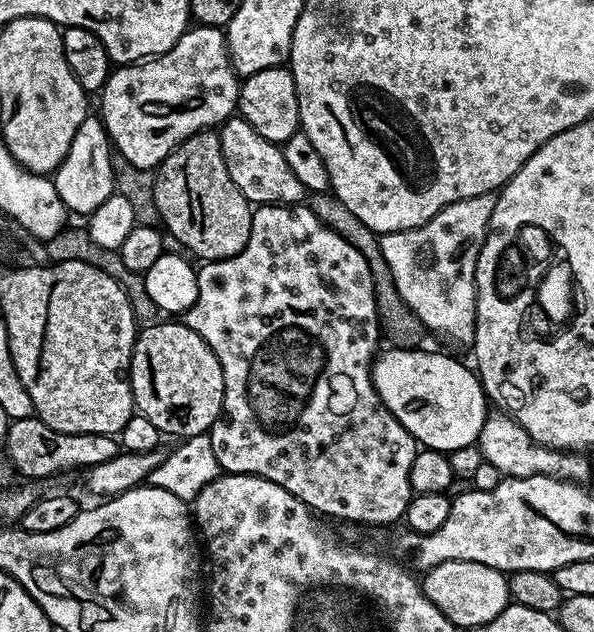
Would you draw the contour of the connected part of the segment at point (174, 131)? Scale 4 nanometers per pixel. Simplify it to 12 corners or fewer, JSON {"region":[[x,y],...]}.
{"region":[[224,29],[112,71],[101,119],[155,170],[236,111]]}

